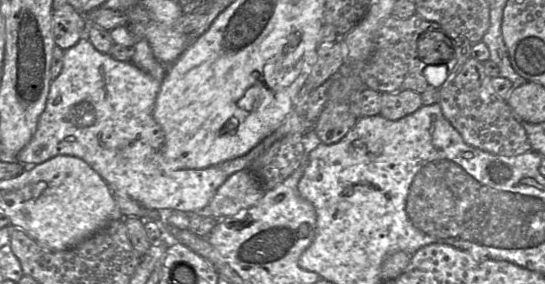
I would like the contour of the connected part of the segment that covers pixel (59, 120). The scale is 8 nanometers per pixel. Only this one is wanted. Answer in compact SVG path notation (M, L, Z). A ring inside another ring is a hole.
M86 37L64 50L60 74L52 79L46 106L39 117L31 140L19 151L16 161L25 166L41 164L58 155L84 160L108 184L112 192L125 193L147 209L179 210L194 213L213 199L218 188L234 173L248 169L250 164L276 140L292 131L290 120L275 134L266 137L247 154L204 169L172 169L164 156L164 133L153 117L161 82L143 72L131 62L118 61L98 51Z

